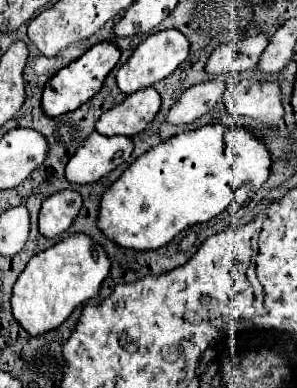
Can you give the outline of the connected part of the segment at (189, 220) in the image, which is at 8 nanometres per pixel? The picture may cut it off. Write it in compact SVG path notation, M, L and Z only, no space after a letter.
M204 125L174 135L132 161L120 179L108 187L100 199L96 225L124 249L160 249L186 227L206 223L222 213L238 187L250 183L256 191L268 179L270 163L266 145L246 129Z

